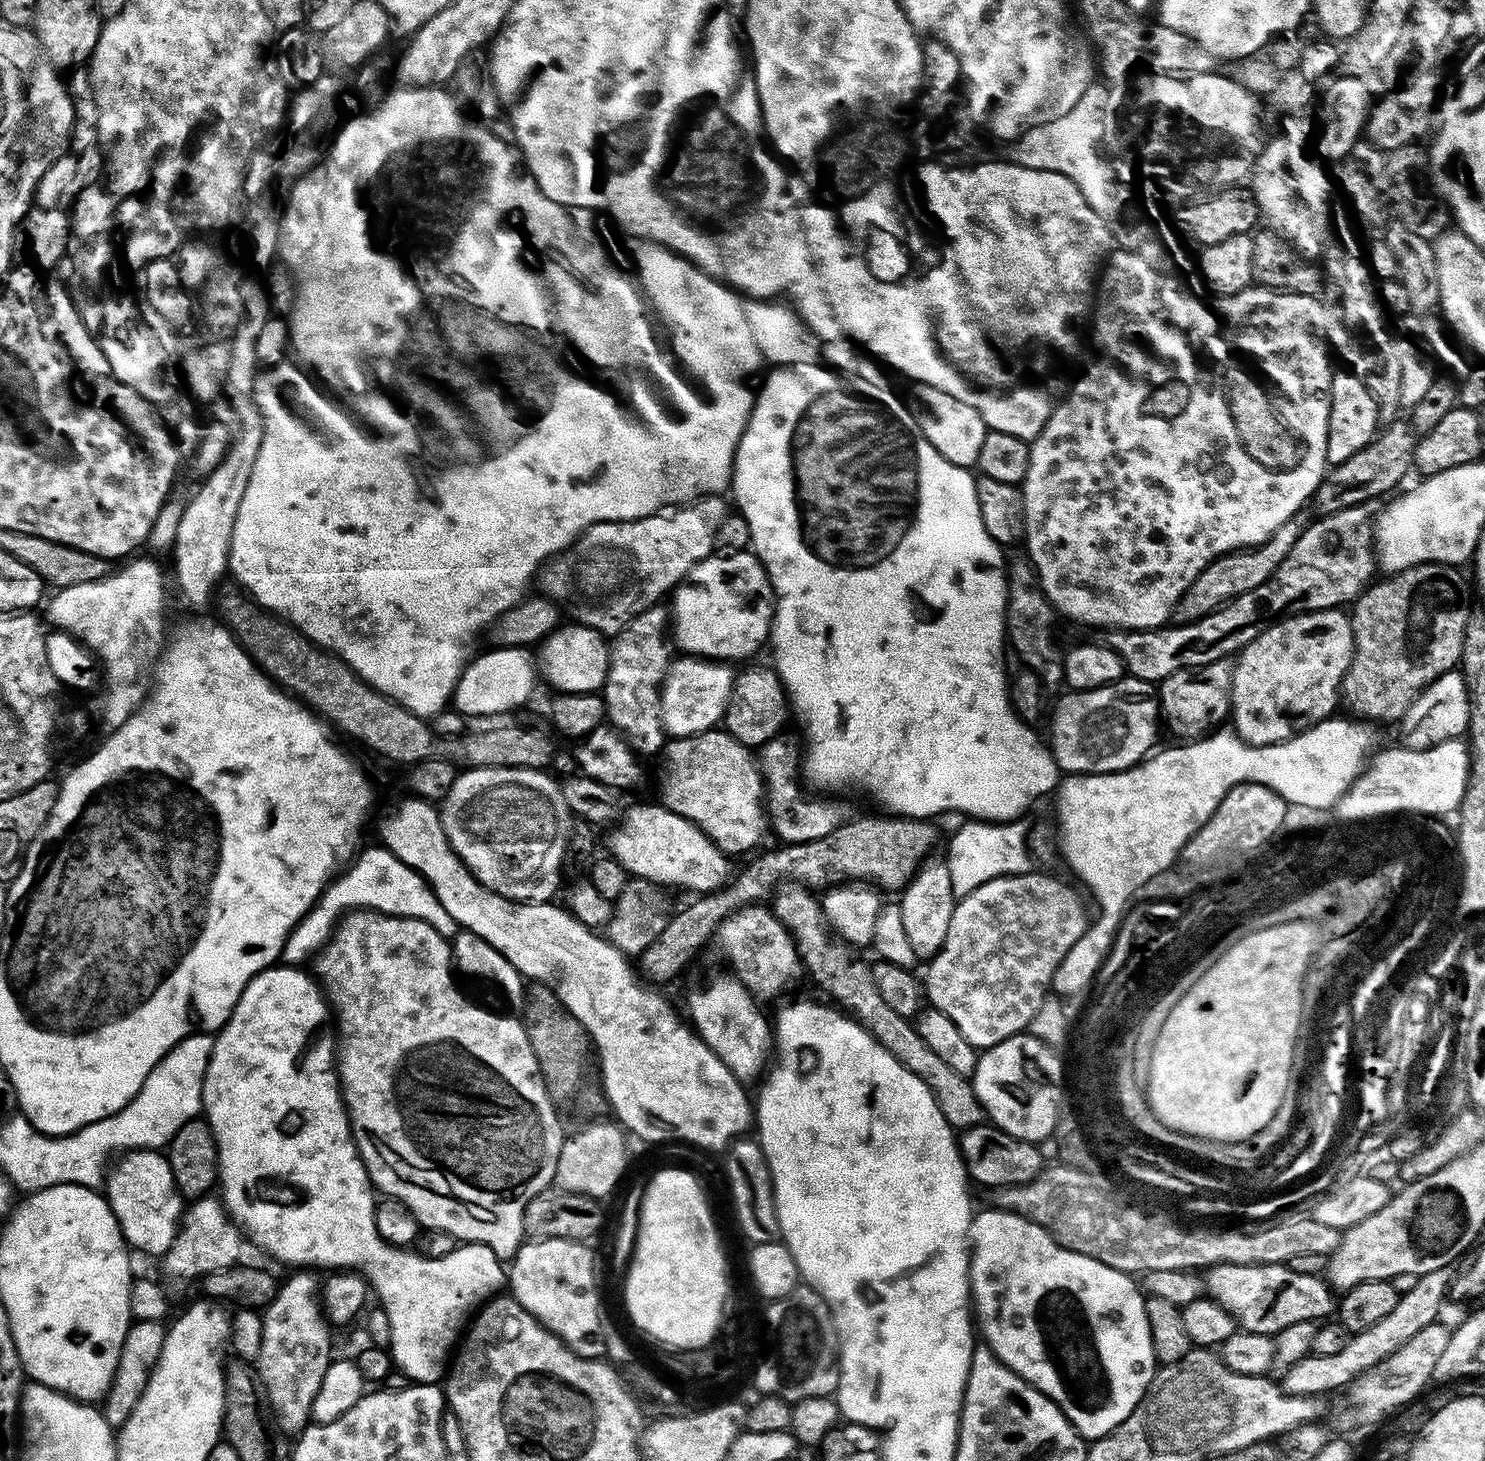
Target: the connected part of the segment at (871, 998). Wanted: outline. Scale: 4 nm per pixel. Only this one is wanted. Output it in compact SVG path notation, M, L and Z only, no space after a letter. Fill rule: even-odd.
M782 883L771 897L770 907L796 941L803 967L806 972L808 968L813 982L822 991L832 992L834 999L841 1000L845 1004L843 1007L867 1028L871 1036L902 1067L908 1069L919 1083L921 1080L932 1091L931 1099L948 1124L953 1129L963 1130L981 1123L986 1113L976 1096L976 1091L972 1088L971 1079L950 1070L950 1066L946 1066L946 1062L942 1062L942 1058L938 1058L938 1054L934 1054L934 1050L930 1050L930 1046L922 1042L915 1027L905 1017L894 1014L894 1010L890 1010L886 1002L882 1002L882 994L878 994L872 981L871 967L867 963L864 965L848 944L829 932L824 922L821 901L811 891L805 890L801 884Z

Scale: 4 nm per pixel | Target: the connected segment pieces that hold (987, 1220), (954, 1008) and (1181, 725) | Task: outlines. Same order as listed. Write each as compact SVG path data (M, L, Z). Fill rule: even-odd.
M991 1210L992 1212L975 1213L970 1229L970 1263L968 1266L968 1282L970 1296L974 1301L974 1316L978 1321L978 1332L984 1335L983 1343L991 1348L996 1359L1002 1361L1014 1374L1021 1376L1025 1382L1037 1388L1048 1400L1055 1402L1062 1414L1084 1437L1085 1441L1095 1442L1110 1433L1131 1414L1143 1398L1150 1386L1152 1377L1156 1375L1158 1363L1154 1352L1154 1342L1151 1338L1150 1322L1147 1321L1144 1309L1145 1297L1141 1285L1135 1284L1133 1277L1127 1272L1106 1266L1086 1254L1078 1254L1069 1248L1063 1248L1056 1243L1042 1226L1032 1223L1017 1212Z
M1033 870L1023 876L994 878L953 903L946 942L942 942L935 956L927 961L928 977L922 980L927 1003L942 1010L942 1014L962 1030L962 1038L977 1050L1019 1036L1049 995L1054 970L1058 970L1070 946L1082 938L1089 923L1090 916L1084 913L1079 894L1052 876L1043 876L1039 870Z
M1231 659L1210 662L1197 668L1183 668L1170 674L1158 684L1158 703L1163 719L1172 723L1180 738L1196 738L1215 729L1223 720L1229 719L1232 711ZM1208 728L1208 729L1207 729Z

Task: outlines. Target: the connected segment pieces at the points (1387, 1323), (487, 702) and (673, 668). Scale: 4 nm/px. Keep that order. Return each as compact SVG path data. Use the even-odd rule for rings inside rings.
M1444 1265L1438 1270L1417 1277L1412 1290L1401 1295L1394 1310L1374 1326L1351 1335L1344 1348L1332 1355L1309 1354L1286 1368L1289 1396L1320 1396L1324 1392L1332 1392L1335 1388L1347 1389L1362 1372L1377 1366L1389 1355L1394 1354L1416 1333L1427 1325L1435 1323L1441 1315L1447 1295L1449 1280L1454 1273L1451 1265ZM1443 1300L1443 1302L1442 1302Z
M496 646L493 652L486 652L478 657L476 661L469 663L460 674L460 679L456 681L456 691L454 693L454 707L456 711L461 712L465 718L472 716L496 716L499 712L512 712L515 708L520 708L532 696L532 687L538 680L538 668L534 663L527 647L505 648Z
M693 656L680 659L669 663L661 689L661 720L671 739L711 731L723 719L732 693L731 687L718 686L718 678L713 674L713 665L709 661Z

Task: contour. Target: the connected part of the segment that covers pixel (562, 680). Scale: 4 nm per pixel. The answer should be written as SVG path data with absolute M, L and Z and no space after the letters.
M575 622L557 627L556 631L539 645L538 668L548 679L548 684L560 694L596 694L604 687L604 679L608 673L608 654L610 644L607 639L593 628Z

